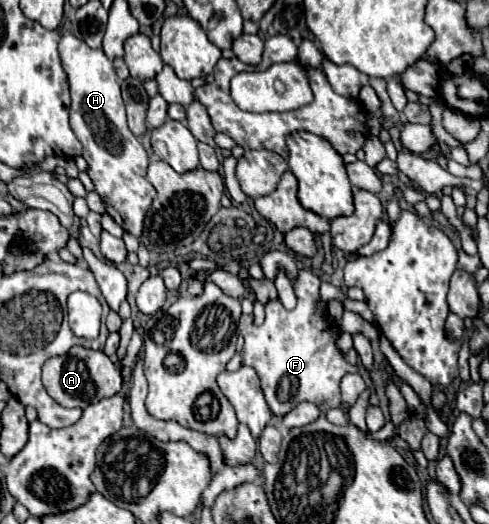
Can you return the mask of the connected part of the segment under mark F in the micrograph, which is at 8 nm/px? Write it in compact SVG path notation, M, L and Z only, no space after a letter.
M300 269L294 281L298 303L292 311L284 309L280 299L270 299L262 325L254 325L252 315L242 315L238 323L238 331L244 337L242 365L256 369L270 411L278 417L284 417L302 401L318 407L340 407L340 379L346 373L358 371L358 365L350 365L336 347L340 325L330 319L326 307L320 307L320 283L318 273Z

